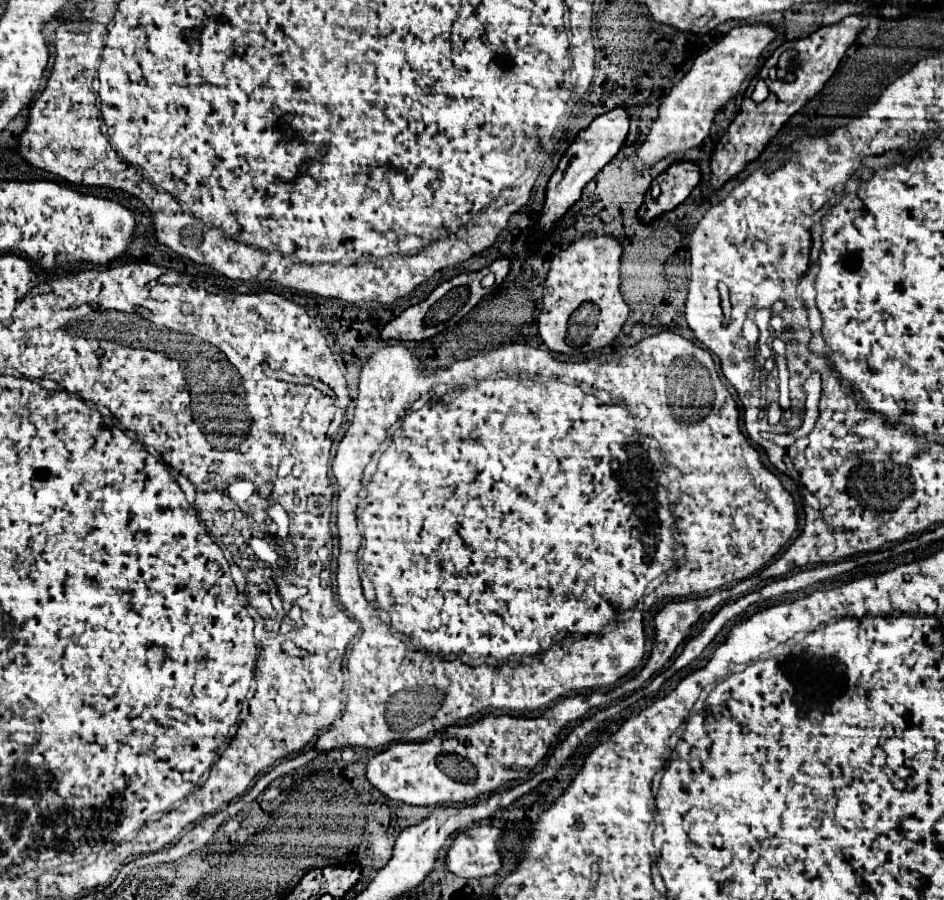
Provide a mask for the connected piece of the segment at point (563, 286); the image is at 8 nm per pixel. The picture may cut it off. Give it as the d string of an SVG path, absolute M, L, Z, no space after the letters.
M583 236L555 256L555 270L549 270L539 316L539 334L551 352L581 362L587 354L609 346L617 338L629 316L619 292L621 256L622 246L611 236Z

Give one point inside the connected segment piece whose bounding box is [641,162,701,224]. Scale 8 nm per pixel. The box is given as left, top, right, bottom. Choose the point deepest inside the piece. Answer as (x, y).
(669, 189)

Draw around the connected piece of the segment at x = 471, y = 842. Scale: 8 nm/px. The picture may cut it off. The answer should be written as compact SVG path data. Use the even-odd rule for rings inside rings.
M473 826L461 832L447 850L447 870L461 878L491 876L501 868L501 830L493 826Z

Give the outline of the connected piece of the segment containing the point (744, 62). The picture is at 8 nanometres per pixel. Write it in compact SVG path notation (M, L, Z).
M767 24L739 26L721 40L717 40L707 52L699 54L693 62L693 68L679 84L673 86L669 96L661 102L659 118L651 126L645 140L639 144L635 170L643 172L675 152L701 146L701 142L709 136L715 114L723 110L733 96L737 96L743 80L757 66L761 52L773 42L773 38L775 30Z

